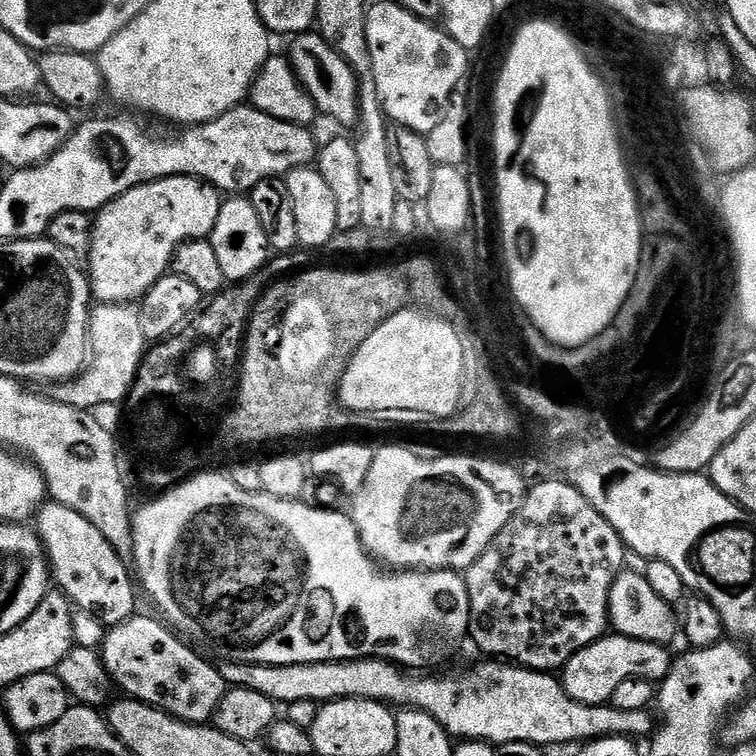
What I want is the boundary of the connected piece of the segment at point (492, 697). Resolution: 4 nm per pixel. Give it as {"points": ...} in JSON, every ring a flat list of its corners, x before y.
{"points":[[375,658,282,666,224,662,219,669,225,685,266,694,266,698,280,706,299,700,379,700,389,706,417,708,430,714,453,738,483,740,493,746,506,742,579,745,589,740,601,740,604,736,648,738,653,735,654,716,648,708,618,710,611,703,578,702,566,694,563,683,553,673,535,672,511,662,484,663,488,664,476,664,457,676,409,674,387,660]]}

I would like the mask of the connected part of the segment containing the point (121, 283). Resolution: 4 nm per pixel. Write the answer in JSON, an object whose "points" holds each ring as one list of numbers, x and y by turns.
{"points":[[171,176,165,180,152,180,149,184,139,184,138,187,132,188,126,194,122,194,118,198,111,200,105,208,101,208,99,212,95,213,92,222,92,241,86,253,86,259,88,259,86,275,93,297,101,304,131,304,139,301,148,293,150,286,154,286,154,282,158,282,169,271,172,255,176,253,178,246,182,246,187,240,203,240,211,237,214,230,214,222,218,222,218,210,221,203,221,193,213,188,211,184,203,180,197,180,194,176]]}

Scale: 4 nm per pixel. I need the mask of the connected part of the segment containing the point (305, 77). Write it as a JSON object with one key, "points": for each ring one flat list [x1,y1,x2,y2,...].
{"points":[[301,34,291,41,292,69,299,76,302,86,316,104,321,117,329,116,340,124,355,125,360,119,360,86,356,71,340,57,333,45,319,34]]}

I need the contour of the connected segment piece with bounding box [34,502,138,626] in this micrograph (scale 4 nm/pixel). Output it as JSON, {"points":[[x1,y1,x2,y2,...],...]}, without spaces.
{"points":[[45,502,40,505,39,512,34,517,34,530,40,535,40,540,44,544,44,552,48,556,48,567,50,569,51,579,54,581,55,587,63,592,73,605,81,612,89,612,94,618,98,618,106,626,121,624,127,620,131,620,138,612,138,596,132,593,132,588,128,585,128,576,130,580,129,565,114,550,114,546,110,546,110,542,106,542,106,534,102,534,102,530,98,530,98,526,94,526,94,522,90,522,86,518,82,518,82,514,78,514,78,510,70,510,70,506,62,506,55,502]]}

